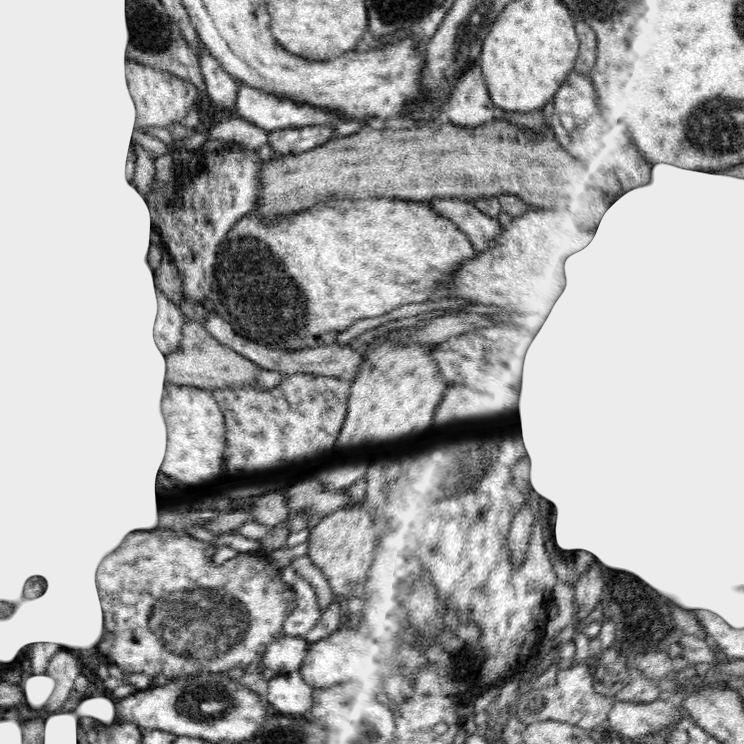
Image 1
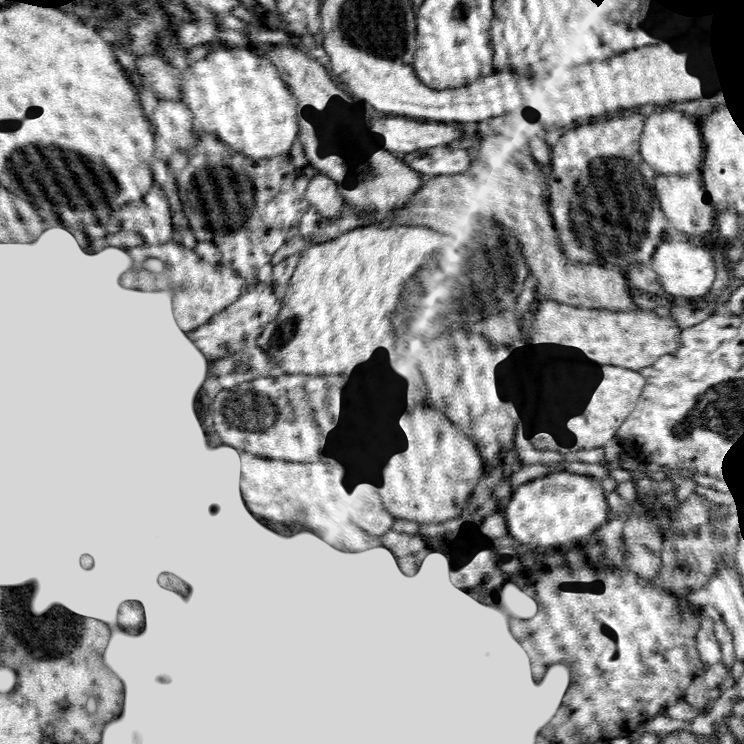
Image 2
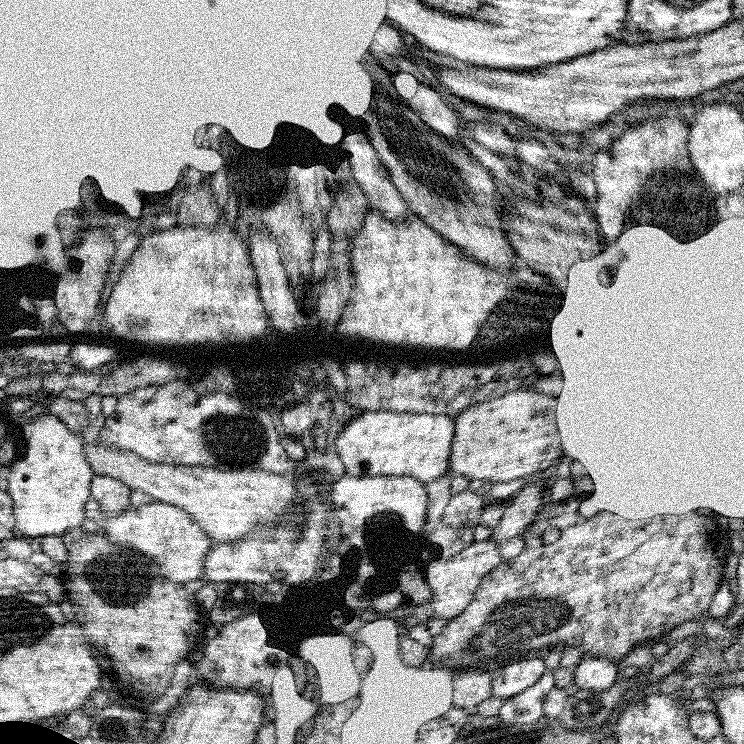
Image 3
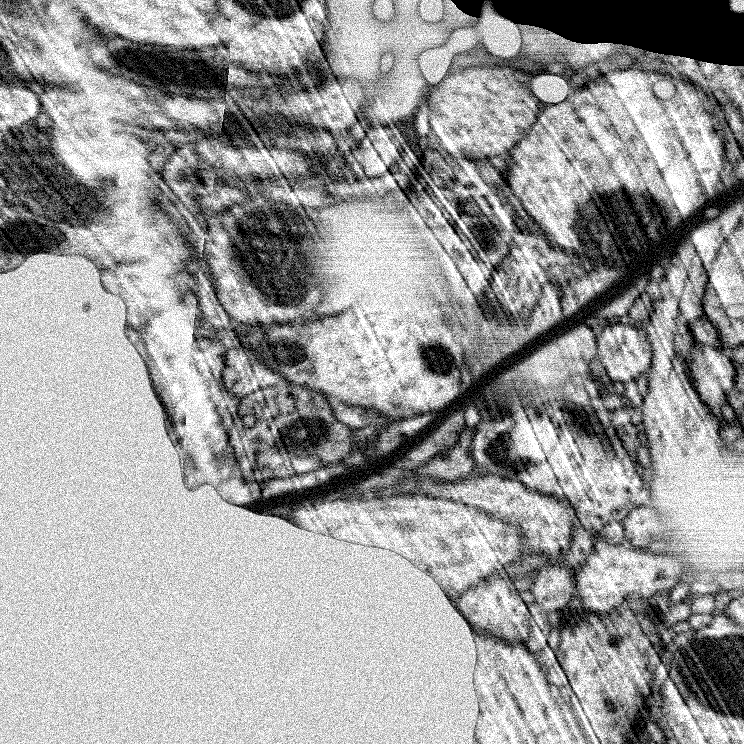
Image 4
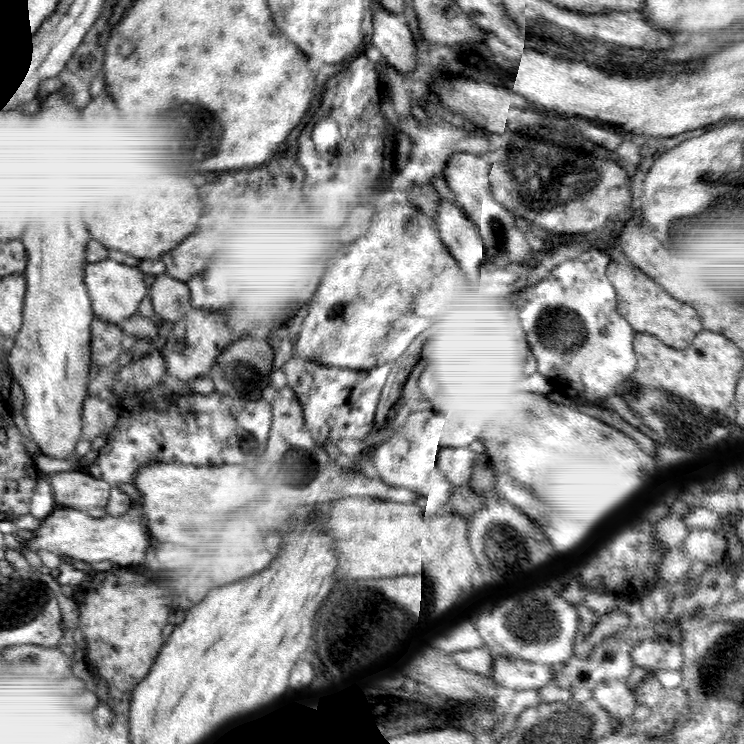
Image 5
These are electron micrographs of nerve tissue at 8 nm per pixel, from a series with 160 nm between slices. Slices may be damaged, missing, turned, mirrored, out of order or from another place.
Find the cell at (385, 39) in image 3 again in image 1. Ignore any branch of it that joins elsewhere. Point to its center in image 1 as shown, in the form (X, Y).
(250, 105)

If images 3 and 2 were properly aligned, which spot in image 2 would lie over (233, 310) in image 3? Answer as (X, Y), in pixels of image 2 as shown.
(178, 301)

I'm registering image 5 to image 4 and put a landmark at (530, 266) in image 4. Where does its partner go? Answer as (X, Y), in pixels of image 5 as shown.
(261, 187)

